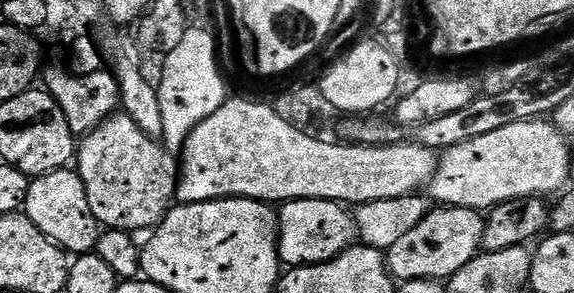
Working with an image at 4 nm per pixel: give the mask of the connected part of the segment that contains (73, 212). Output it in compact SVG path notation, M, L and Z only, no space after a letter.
M73 169L54 170L33 179L28 188L28 200L24 213L63 250L74 256L91 253L97 247L100 223L92 216L88 208L88 192L84 188L81 176Z

